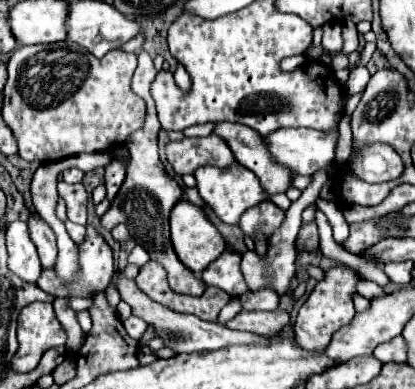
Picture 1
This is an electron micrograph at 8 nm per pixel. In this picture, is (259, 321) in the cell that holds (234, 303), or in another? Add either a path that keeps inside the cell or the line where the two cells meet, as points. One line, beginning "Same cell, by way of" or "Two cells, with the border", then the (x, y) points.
Two cells, with the border (225, 325), (229, 320), (232, 320), (241, 310), (244, 309)

